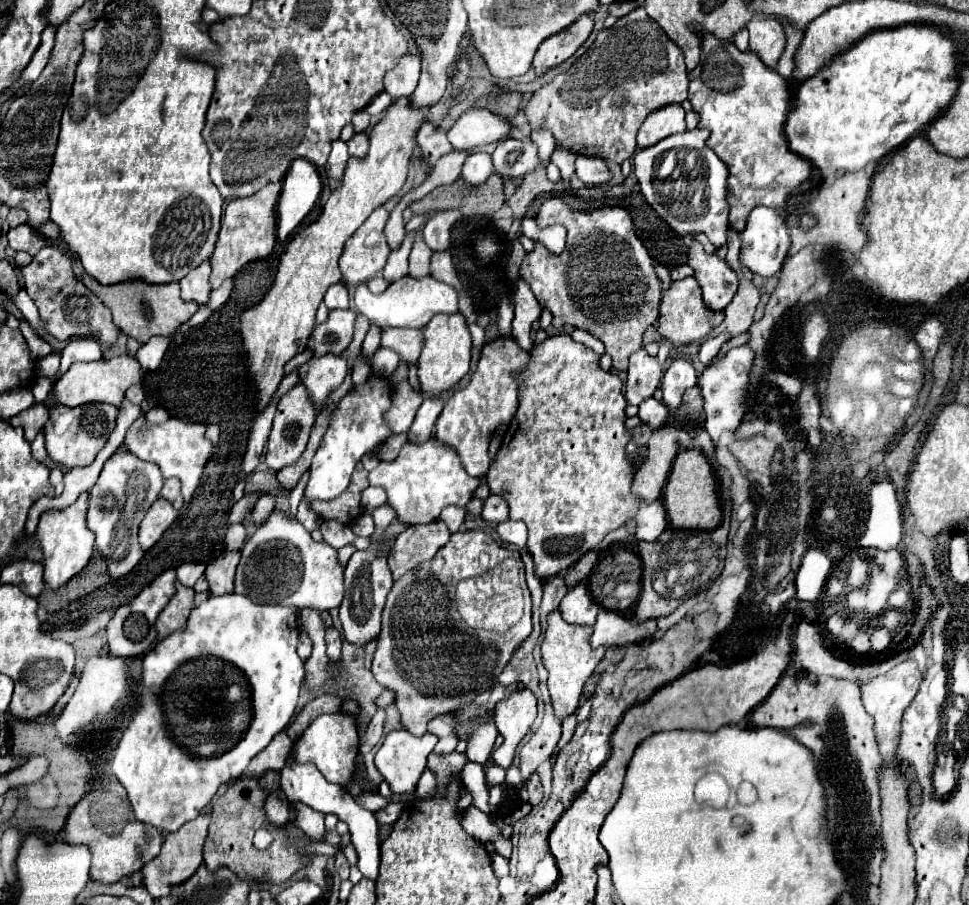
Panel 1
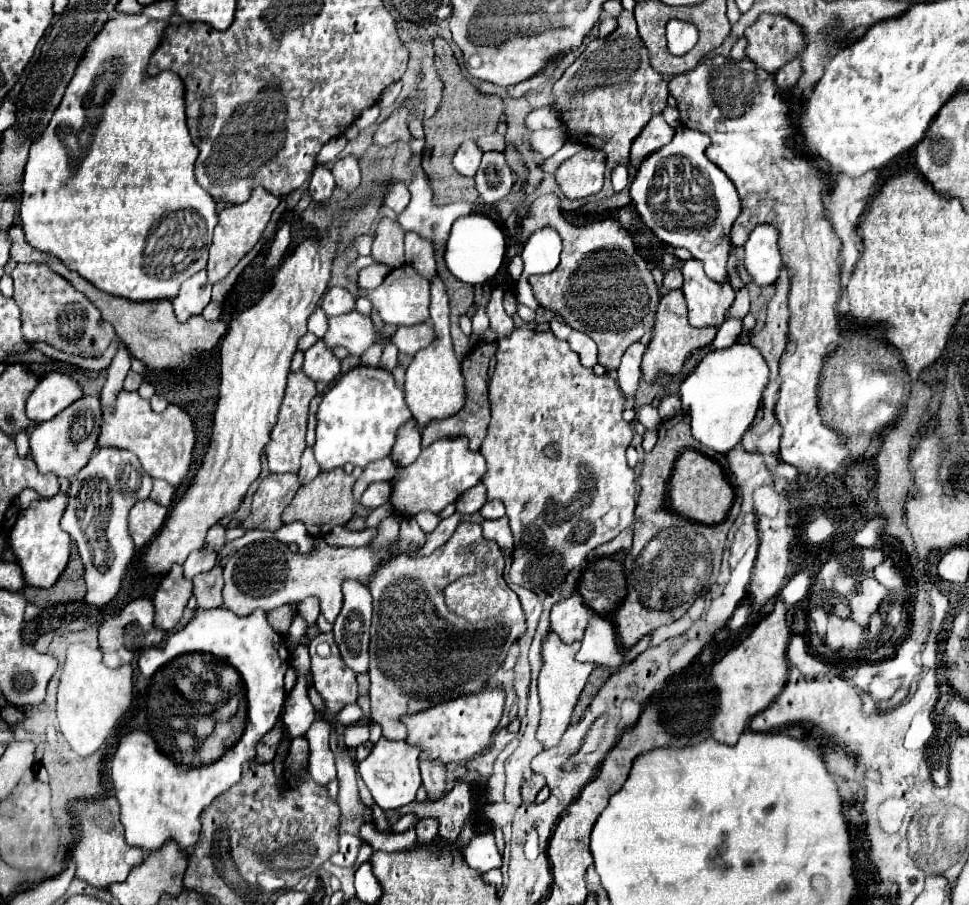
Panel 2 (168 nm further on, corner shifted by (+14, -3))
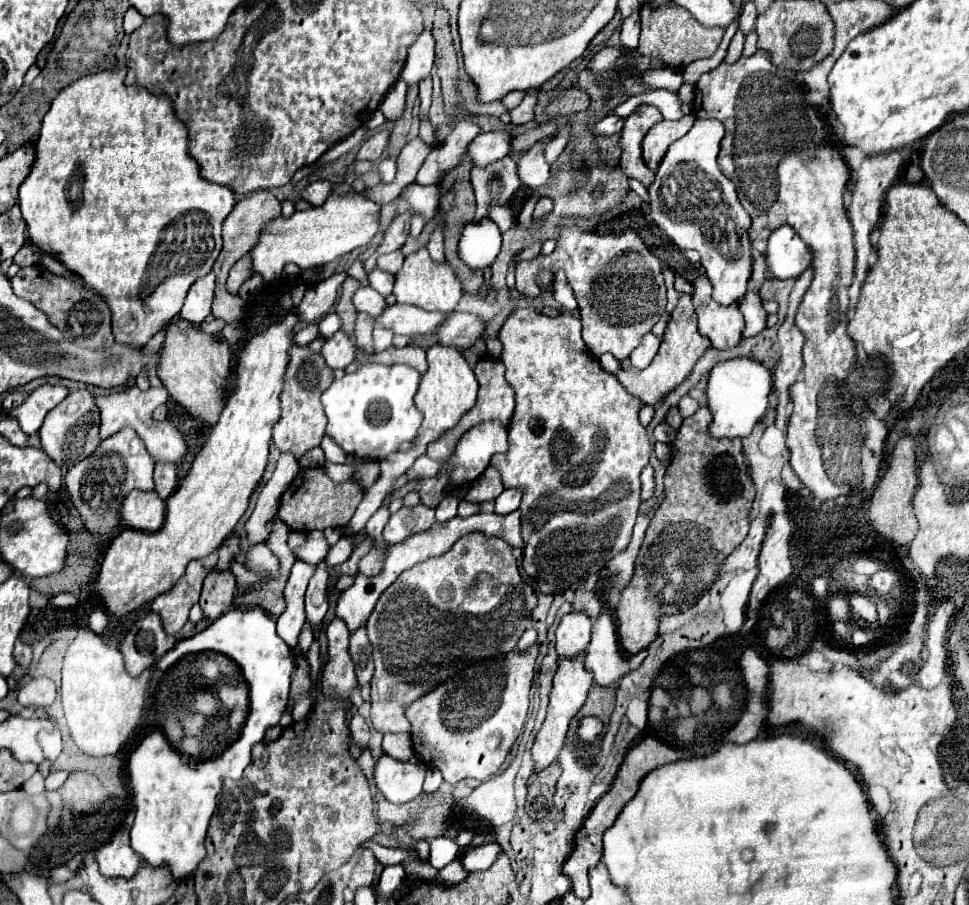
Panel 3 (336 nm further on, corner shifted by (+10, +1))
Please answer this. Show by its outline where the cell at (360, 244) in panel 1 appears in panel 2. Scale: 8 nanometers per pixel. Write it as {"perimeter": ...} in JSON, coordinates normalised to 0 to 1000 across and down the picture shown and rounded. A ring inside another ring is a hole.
{"perimeter":[[[370,261],[370,263],[366,263],[364,267],[362,267],[362,272],[360,274],[366,274],[368,276],[368,281],[381,281],[383,278],[383,261]]]}

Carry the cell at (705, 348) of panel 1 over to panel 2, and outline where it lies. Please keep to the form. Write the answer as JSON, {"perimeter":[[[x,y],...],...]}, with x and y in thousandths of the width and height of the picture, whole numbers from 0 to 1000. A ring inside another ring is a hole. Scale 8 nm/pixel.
{"perimeter":[[[750,351],[744,358],[744,362],[740,365],[740,373],[736,376],[734,382],[740,385],[740,387],[752,385],[752,382],[756,382],[763,376],[765,367],[767,367],[767,354],[765,351]]]}

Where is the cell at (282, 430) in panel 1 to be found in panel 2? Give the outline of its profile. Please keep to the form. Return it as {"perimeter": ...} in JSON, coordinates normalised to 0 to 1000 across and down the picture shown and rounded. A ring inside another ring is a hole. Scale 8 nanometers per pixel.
{"perimeter":[[[300,411],[296,415],[296,429],[294,429],[294,440],[292,440],[292,449],[288,455],[288,466],[282,473],[280,486],[273,493],[273,502],[276,502],[276,513],[280,517],[280,522],[309,522],[309,508],[313,497],[317,495],[315,491],[315,480],[317,480],[317,460],[319,460],[319,446],[323,442],[323,438],[327,435],[325,431],[325,420],[321,420],[319,415],[315,415],[315,411]]]}

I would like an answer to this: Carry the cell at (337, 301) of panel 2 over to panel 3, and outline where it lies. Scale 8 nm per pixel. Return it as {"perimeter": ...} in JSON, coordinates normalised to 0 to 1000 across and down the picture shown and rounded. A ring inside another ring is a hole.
{"perimeter":[[[377,316],[377,318],[370,318],[364,329],[362,329],[364,338],[368,345],[379,345],[381,349],[389,349],[393,347],[393,343],[399,338],[397,336],[397,329],[393,325],[389,325],[385,318]]]}

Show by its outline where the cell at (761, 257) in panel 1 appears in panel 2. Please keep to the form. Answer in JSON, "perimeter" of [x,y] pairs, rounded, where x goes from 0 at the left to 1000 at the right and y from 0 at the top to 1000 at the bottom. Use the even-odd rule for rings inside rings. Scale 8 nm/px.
{"perimeter":[[[781,250],[769,270],[769,296],[783,316],[800,314],[808,296],[804,256],[798,250]]]}

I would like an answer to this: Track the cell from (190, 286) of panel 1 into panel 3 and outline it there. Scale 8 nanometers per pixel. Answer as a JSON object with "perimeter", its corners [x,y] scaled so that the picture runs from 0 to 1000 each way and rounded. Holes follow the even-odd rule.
{"perimeter":[[[218,298],[216,303],[212,303],[212,305],[203,307],[203,312],[199,312],[185,349],[199,358],[212,356],[214,349],[218,347],[220,323],[222,323],[222,301]]]}

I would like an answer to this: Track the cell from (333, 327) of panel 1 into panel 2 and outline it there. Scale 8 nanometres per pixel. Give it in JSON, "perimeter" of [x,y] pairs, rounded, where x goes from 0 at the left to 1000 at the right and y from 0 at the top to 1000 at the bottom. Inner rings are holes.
{"perimeter":[[[364,345],[340,351],[340,365],[333,376],[337,378],[340,385],[356,382],[360,391],[373,393],[389,376],[393,373],[404,376],[410,362],[412,362],[410,358],[395,358],[393,362],[387,362],[383,349]]]}

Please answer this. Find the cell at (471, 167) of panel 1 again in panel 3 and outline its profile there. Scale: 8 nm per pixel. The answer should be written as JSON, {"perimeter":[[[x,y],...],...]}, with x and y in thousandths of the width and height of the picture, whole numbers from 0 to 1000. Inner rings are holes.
{"perimeter":[[[498,146],[482,164],[482,172],[488,177],[488,183],[503,183],[525,170],[527,148],[523,146]]]}

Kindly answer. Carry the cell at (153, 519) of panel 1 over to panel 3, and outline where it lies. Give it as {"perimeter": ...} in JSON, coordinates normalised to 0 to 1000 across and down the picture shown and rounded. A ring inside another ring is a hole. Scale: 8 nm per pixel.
{"perimeter":[[[137,541],[127,555],[127,577],[143,588],[162,588],[170,575],[170,555],[160,541]]]}

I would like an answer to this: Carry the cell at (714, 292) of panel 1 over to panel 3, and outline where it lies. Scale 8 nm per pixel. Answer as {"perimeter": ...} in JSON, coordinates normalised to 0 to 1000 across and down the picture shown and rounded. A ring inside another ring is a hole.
{"perimeter":[[[721,303],[715,309],[715,336],[721,349],[721,367],[734,376],[736,385],[748,387],[765,376],[767,349],[761,334],[756,338],[744,338],[736,331],[734,320],[736,314],[730,303]]]}

